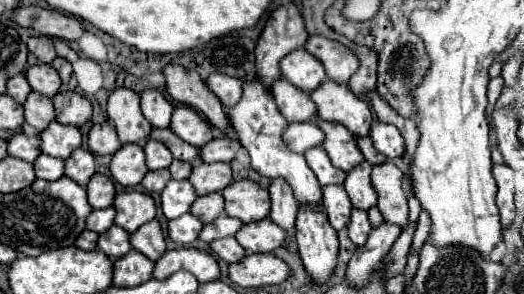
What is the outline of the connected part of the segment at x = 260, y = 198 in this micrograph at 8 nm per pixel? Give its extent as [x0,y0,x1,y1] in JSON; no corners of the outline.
[225,181,271,223]

